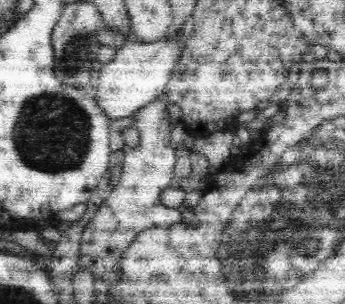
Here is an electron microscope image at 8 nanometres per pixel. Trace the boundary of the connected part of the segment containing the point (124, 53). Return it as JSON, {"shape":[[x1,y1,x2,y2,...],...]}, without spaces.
{"shape":[[191,26,183,32,167,36,162,43,139,43,127,41,123,47,116,50,113,59,102,65,98,82,92,89,97,105,110,120,125,119,134,116,136,111,155,101,163,91,166,91,173,70,179,63,183,43,191,33]]}

